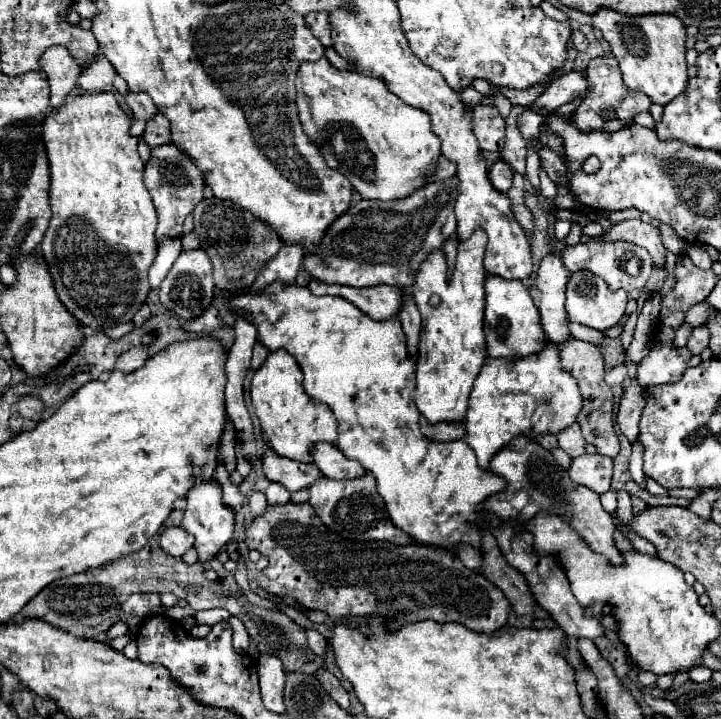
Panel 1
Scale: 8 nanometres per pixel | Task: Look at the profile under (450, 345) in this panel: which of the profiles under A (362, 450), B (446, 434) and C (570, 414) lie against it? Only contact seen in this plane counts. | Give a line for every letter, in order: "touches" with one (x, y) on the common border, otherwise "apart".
A: touches (415, 389)
B: touches (440, 421)
C: touches (472, 387)

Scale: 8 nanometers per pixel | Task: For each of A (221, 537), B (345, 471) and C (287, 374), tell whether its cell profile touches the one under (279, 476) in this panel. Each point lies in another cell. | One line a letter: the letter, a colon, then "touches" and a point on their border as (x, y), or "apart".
A: apart
B: touches (317, 467)
C: touches (286, 457)

